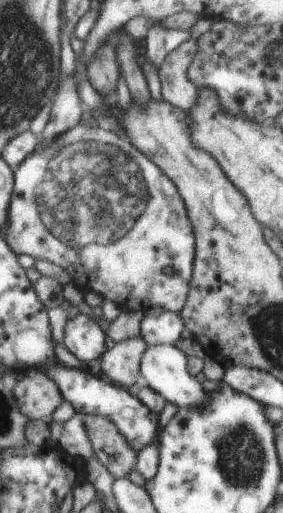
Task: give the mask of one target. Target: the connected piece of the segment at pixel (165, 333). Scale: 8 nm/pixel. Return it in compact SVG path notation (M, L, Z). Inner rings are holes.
M173 311L144 314L140 320L140 337L147 345L173 345L181 330L181 318Z

